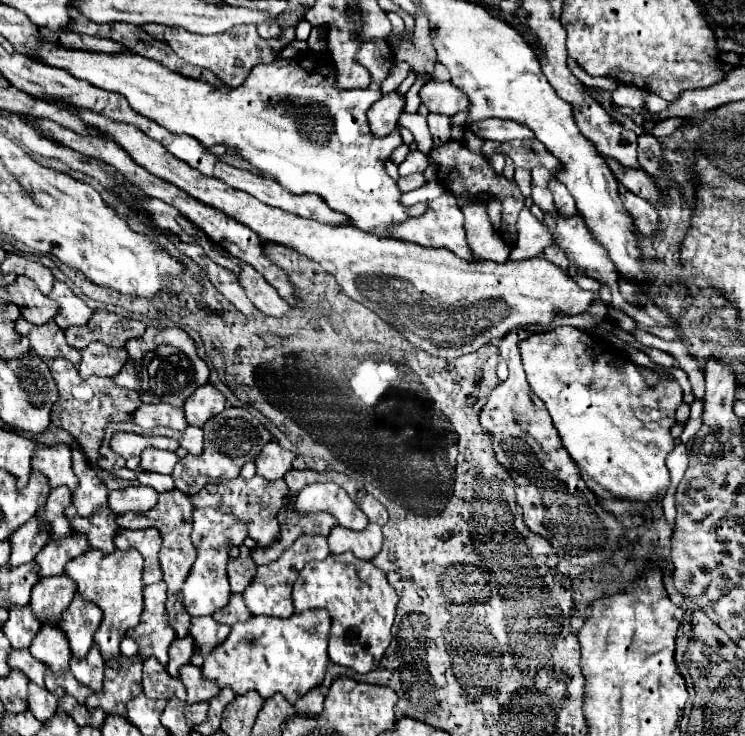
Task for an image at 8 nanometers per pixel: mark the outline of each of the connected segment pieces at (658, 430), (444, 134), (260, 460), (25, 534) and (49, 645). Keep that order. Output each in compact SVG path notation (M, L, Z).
M556 327L546 333L534 333L520 341L518 347L530 389L544 401L562 445L574 463L588 471L588 475L592 475L614 497L634 501L662 499L670 485L668 467L664 463L666 455L674 449L670 429L676 423L674 413L682 403L682 389L678 381L672 375L660 373L662 383L648 387L630 359L610 351L610 347L592 333L574 327Z
M430 113L428 115L428 127L430 127L430 133L434 135L434 145L436 147L450 139L450 119L446 115Z
M276 441L264 445L262 453L256 457L256 473L268 481L282 479L296 459L296 453L280 447Z
M32 517L32 521L28 521L20 529L16 529L16 533L12 533L10 541L12 541L10 565L16 567L16 565L32 563L34 557L44 547L44 543L48 541L48 537L44 537L44 533L40 533L40 525L36 525L36 519Z
M42 625L28 649L38 661L42 661L52 671L68 669L72 653L68 649L68 639L64 637L64 633L60 633L58 625Z

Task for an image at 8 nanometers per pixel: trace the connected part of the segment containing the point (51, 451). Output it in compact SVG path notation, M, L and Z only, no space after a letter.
M36 443L34 455L32 455L32 469L42 471L50 487L60 487L66 485L70 491L76 489L78 481L72 471L72 455L70 455L70 445L66 443L56 443L56 445L42 445Z

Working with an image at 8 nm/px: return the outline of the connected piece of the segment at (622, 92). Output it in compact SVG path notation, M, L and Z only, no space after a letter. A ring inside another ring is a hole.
M620 84L616 90L612 92L612 99L616 106L628 106L638 111L644 107L645 91L634 87L633 85Z

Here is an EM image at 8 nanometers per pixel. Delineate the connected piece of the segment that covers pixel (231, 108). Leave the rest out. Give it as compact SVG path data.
M362 39L356 51L356 63L366 67L372 81L366 89L348 89L342 91L336 87L336 63L324 51L308 51L304 55L292 59L280 59L268 65L256 65L248 79L232 89L232 87L212 87L204 81L182 77L168 67L146 59L138 53L124 51L124 53L94 53L94 51L80 51L68 49L62 45L40 45L40 63L52 65L58 69L68 71L76 79L88 81L100 89L108 89L112 93L120 93L128 99L128 105L148 117L150 121L162 125L172 133L184 133L196 137L204 147L212 145L226 145L236 149L238 155L248 161L252 167L264 171L264 175L276 179L284 189L290 193L316 193L320 195L332 209L344 213L352 225L362 231L370 231L378 237L388 237L388 229L392 225L402 223L406 217L422 215L428 205L418 203L414 207L402 207L398 203L400 189L396 183L390 183L390 175L384 169L384 161L390 158L398 145L403 143L400 131L396 128L388 137L376 139L368 127L366 111L372 107L374 101L382 97L380 85L386 79L390 67L394 65L394 51L386 39Z

